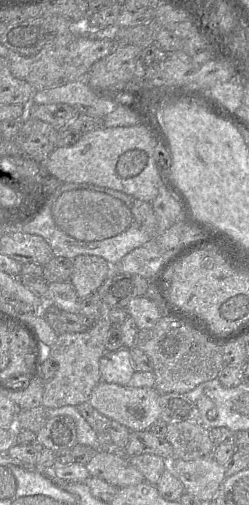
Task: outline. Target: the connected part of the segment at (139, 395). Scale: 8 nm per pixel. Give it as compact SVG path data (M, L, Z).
M100 381L88 402L130 431L145 431L160 417L160 394L154 387L128 387Z

